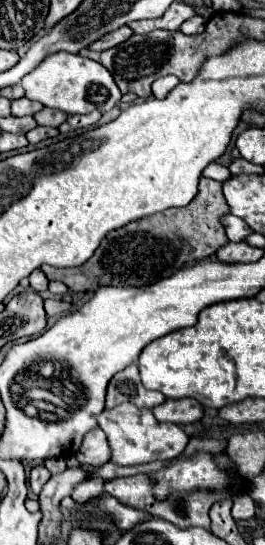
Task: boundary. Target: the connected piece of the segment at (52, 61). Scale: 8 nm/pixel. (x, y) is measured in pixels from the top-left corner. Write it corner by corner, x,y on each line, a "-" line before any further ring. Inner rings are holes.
56,52
42,60
30,74
22,78
22,88
26,90
26,98
38,100
48,108
62,110
66,114
90,114
92,110
108,112
118,106
122,98
112,74
102,64
70,52

